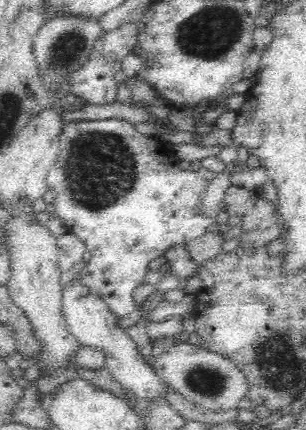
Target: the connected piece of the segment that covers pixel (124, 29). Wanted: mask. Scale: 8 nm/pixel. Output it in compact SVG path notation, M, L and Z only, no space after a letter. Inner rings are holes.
M125 22L100 39L99 49L107 60L123 60L138 45L138 23Z

